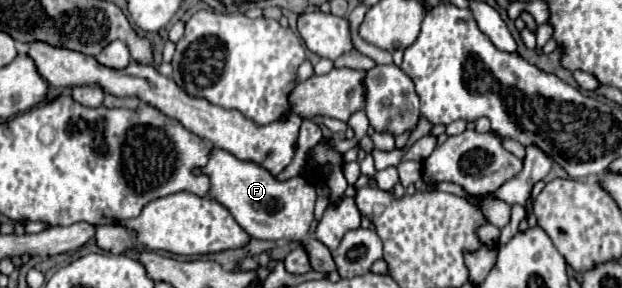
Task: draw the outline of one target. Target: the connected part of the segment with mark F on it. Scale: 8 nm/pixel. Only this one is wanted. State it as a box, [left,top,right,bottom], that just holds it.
[202,149,336,271]

